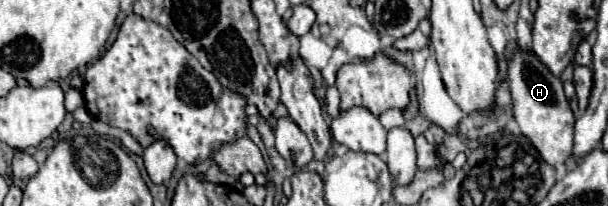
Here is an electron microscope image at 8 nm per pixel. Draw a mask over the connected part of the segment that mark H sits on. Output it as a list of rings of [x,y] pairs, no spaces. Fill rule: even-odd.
[[[515,48],[507,64],[507,84],[513,98],[513,116],[523,136],[527,136],[539,154],[543,154],[545,162],[551,162],[551,166],[565,164],[567,158],[571,158],[575,116],[565,98],[561,80],[553,76],[531,50],[523,52],[521,48]]]

